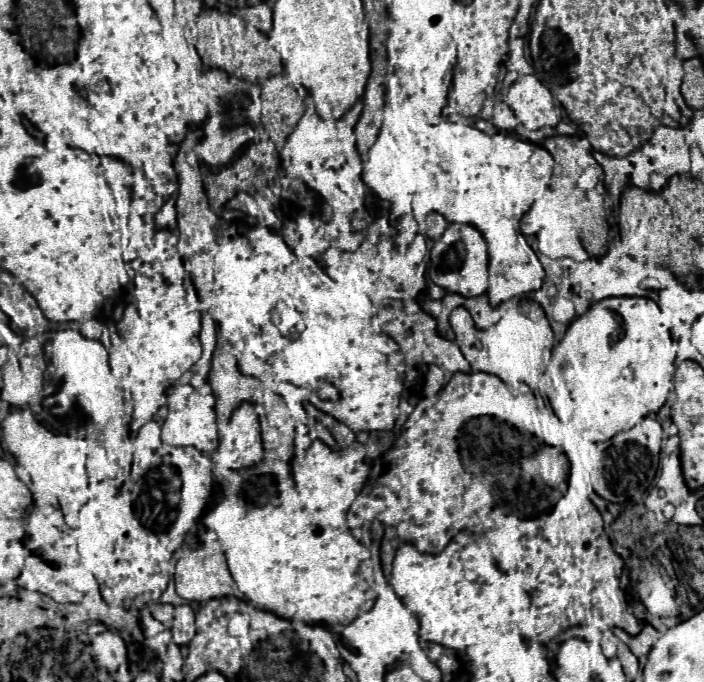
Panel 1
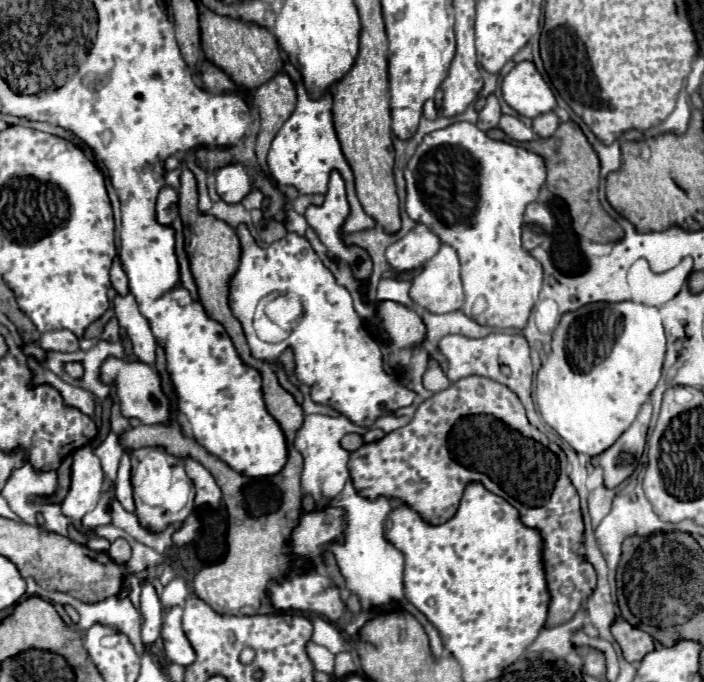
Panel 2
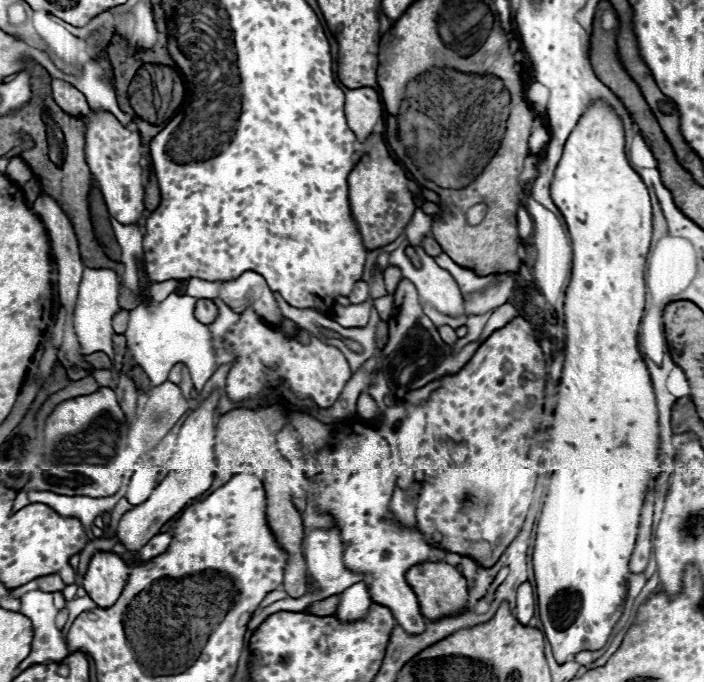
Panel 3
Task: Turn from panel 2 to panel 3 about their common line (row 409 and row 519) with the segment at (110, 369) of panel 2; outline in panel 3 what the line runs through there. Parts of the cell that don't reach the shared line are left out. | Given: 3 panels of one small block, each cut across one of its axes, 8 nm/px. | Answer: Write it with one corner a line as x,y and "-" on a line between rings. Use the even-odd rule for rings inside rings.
210,396
208,400
200,402
200,406
186,418
186,422
180,428
176,448
172,452
172,458
168,460
168,476
154,488
150,498
142,502
140,506
126,512
118,524
116,536
118,542
128,552
138,552
152,536
156,536
170,518
174,518
188,502
198,498
202,492
206,492
214,480
216,474
216,460
214,460
214,426
216,426
216,402
218,396

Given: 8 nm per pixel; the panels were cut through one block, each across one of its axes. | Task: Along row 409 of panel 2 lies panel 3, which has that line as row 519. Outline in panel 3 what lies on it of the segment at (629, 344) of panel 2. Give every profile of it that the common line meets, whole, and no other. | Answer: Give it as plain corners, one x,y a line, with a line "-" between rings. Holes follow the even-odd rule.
602,102
592,104
586,114
580,118
578,126
570,134
564,146
564,154
556,166
554,180
552,180
552,200
558,206
558,210
564,216
564,222
568,226
570,238
572,238
572,250
574,250
574,266
572,266
572,280
566,288
566,300
564,300
564,320
566,320
566,350
564,350
564,366
562,366
562,378
558,388
558,404
554,410
552,420
552,436
548,442
548,448
552,452
562,452
562,458
558,460
558,470
550,476
548,494
544,500
544,508
540,514
540,520
536,524
536,542
534,542
534,578
536,578
536,592
538,592
538,612
540,620
544,624
546,638
552,646
554,658
558,664
564,664
568,660
574,660
578,652
584,650
600,650
606,646
616,622
622,616
622,604
628,592
628,576
630,576
630,556
636,546
638,536
638,524
640,524
640,510
646,498
646,492
650,490
652,480
660,474
660,434
658,434
658,408
656,408
656,394
650,380
648,366
638,350
638,326
644,310
644,266
646,266
646,254
650,248
652,238
652,206
648,190
642,182
642,178
630,168
626,154
624,154
624,128
618,116
612,112
612,108
604,106

